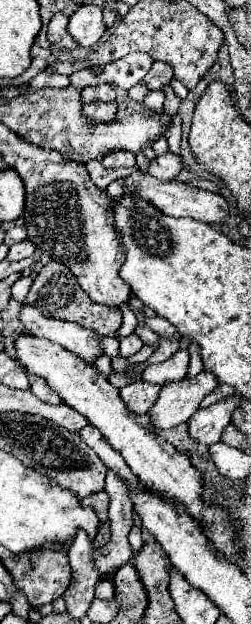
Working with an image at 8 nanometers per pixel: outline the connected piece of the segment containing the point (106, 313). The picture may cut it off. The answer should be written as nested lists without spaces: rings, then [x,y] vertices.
[[[50,261],[48,265],[44,265],[40,269],[40,273],[36,275],[36,279],[34,279],[32,287],[30,287],[30,293],[28,293],[26,301],[30,305],[38,307],[48,317],[74,321],[80,327],[96,331],[96,333],[106,335],[106,337],[112,337],[116,333],[116,329],[122,325],[122,311],[120,309],[98,305],[98,303],[90,301],[90,297],[80,289],[76,277],[66,269],[66,265],[56,263],[56,261]]]

